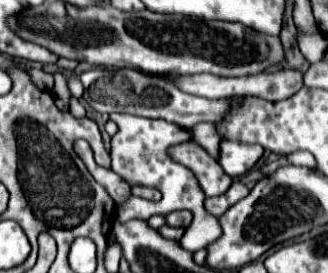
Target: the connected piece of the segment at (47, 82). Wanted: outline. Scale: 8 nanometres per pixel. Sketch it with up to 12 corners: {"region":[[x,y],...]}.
{"region":[[32,69],[32,75],[38,87],[52,91],[54,79],[42,69]]}

